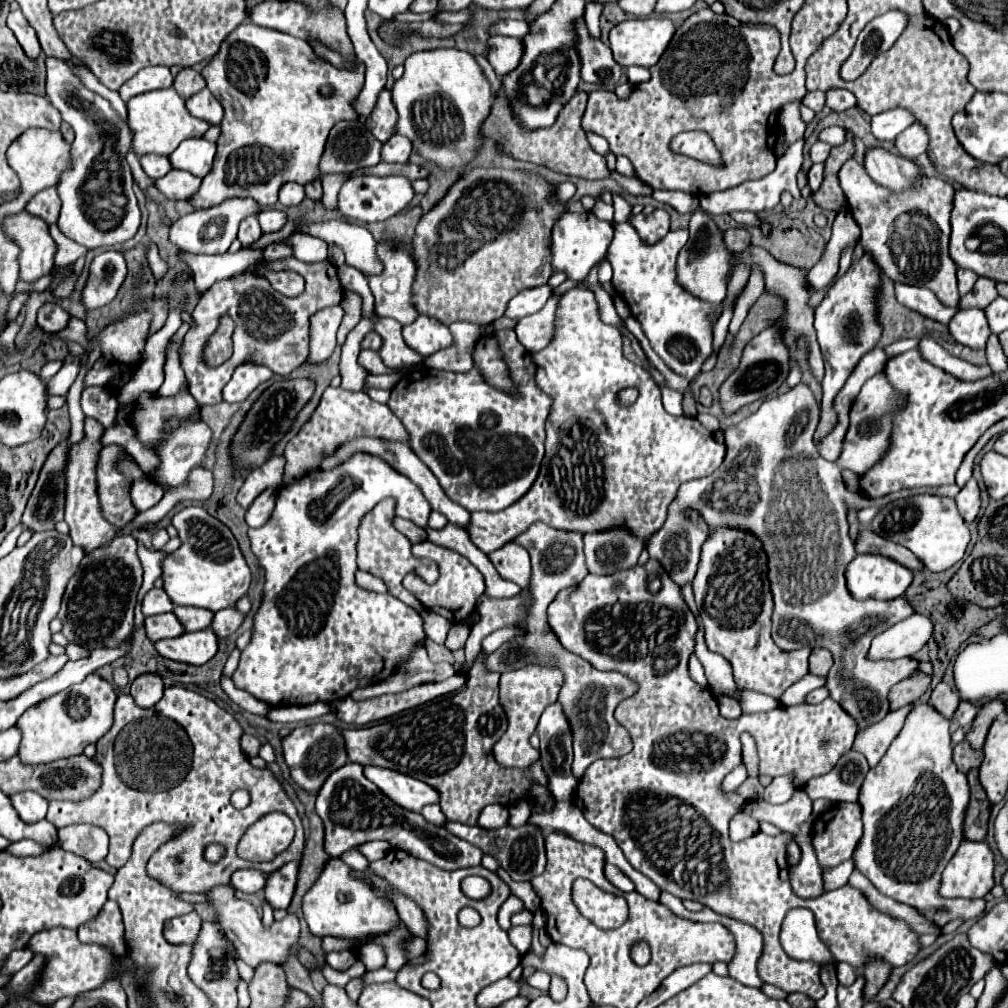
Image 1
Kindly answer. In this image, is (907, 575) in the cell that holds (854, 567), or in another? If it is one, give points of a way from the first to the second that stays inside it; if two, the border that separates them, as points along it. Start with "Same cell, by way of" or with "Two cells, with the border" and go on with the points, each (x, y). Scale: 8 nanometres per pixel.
Same cell, by way of (883, 586), (902, 585)

